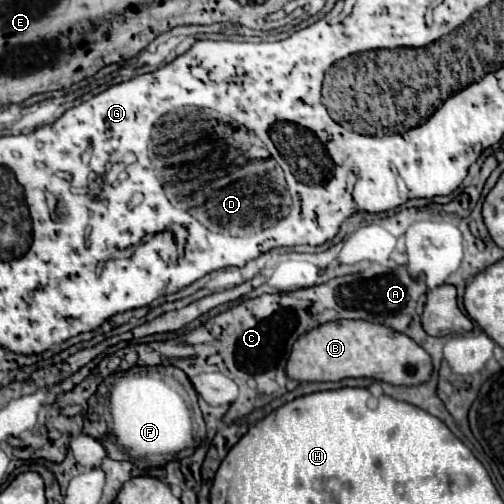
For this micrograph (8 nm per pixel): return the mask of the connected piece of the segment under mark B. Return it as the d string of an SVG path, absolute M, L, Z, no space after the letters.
M340 319L308 331L294 343L286 373L294 381L342 381L346 377L372 377L392 385L420 385L432 375L430 355L408 335L380 323Z

